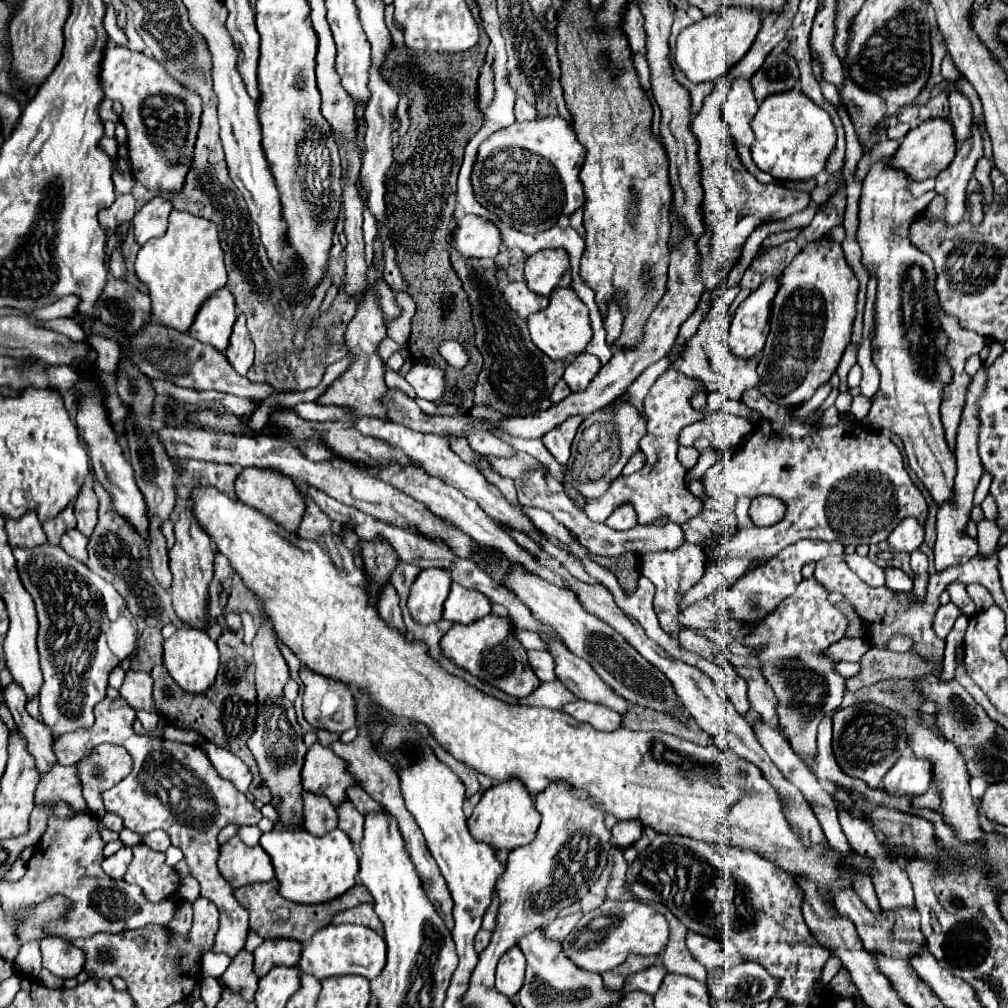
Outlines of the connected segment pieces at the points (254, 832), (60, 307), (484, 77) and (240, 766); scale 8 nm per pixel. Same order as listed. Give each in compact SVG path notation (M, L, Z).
M239 826L237 836L239 836L247 846L255 846L255 844L259 844L261 830L259 830L257 826Z
M69 295L47 306L36 308L32 313L37 319L43 321L70 317L76 311L79 302L78 297Z
M483 64L479 76L479 110L485 110L493 98L493 72L489 64Z
M211 742L201 744L201 750L209 756L213 768L219 772L221 778L233 782L239 792L247 792L247 788L252 781L252 775L239 757L225 750L225 748L213 746Z

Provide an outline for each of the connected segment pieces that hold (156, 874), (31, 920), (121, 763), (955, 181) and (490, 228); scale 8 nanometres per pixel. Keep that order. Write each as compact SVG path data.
M145 844L133 846L133 862L123 880L137 884L151 902L167 900L181 884L179 872L165 864L165 854L155 852Z
M51 896L51 900L43 900L43 904L31 908L31 912L27 912L27 918L15 924L15 934L19 942L41 942L51 936L49 932L43 932L43 924L47 924L47 920L55 920L55 916L63 916L67 908L71 908L71 900L67 900L65 896Z
M101 744L97 746L91 756L83 758L79 762L77 774L83 784L83 798L87 800L87 806L93 810L93 814L103 816L103 800L101 792L115 786L119 780L131 772L131 756L125 748L113 746L113 744Z
M973 128L971 140L967 140L955 154L953 162L937 176L935 192L945 196L945 220L949 226L955 226L965 216L965 190L969 178L973 176L977 160L983 156L983 142L981 134Z
M465 214L457 220L457 228L453 232L453 248L463 258L495 258L499 244L501 234L489 220L473 214Z

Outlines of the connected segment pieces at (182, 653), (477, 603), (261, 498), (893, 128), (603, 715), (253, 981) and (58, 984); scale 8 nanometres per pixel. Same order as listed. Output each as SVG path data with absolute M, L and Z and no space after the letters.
M183 626L169 640L165 640L163 648L165 648L165 654L163 654L165 668L167 668L169 676L185 692L197 694L197 692L205 692L207 688L211 688L215 674L217 674L217 668L219 668L219 652L217 652L215 642L207 636L207 632Z
M451 584L451 592L443 606L443 618L453 624L471 624L491 612L489 600L477 592L463 588L459 584Z
M243 468L243 472L235 480L235 494L243 504L263 512L275 524L281 524L281 528L285 528L287 532L297 532L303 520L305 498L297 492L293 480L283 474L271 470L259 470L259 468Z
M897 122L897 124L891 124L891 126L887 128L887 138L901 142L901 140L903 140L903 136L905 136L907 132L909 132L909 126L907 126L907 124L903 124L903 122Z
M577 700L577 702L565 704L561 710L567 712L569 716L573 716L575 720L587 722L599 730L615 730L615 728L619 728L619 722L621 722L619 712L615 712L603 704L595 704L595 702Z
M241 950L235 960L229 964L225 974L221 976L221 982L229 986L233 992L239 992L243 1000L253 1000L253 994L257 990L257 976L253 974L253 954Z
M45 968L41 970L37 979L44 986L51 988L51 989L61 988L63 987L63 983L64 983L63 979L54 976L53 974L51 974L51 972L49 972L49 970Z

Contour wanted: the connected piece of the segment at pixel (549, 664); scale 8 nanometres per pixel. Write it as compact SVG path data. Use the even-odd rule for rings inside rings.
M527 650L527 656L529 656L529 664L533 668L533 672L537 674L539 680L555 680L555 674L553 674L553 658L549 652L541 652L541 650Z

